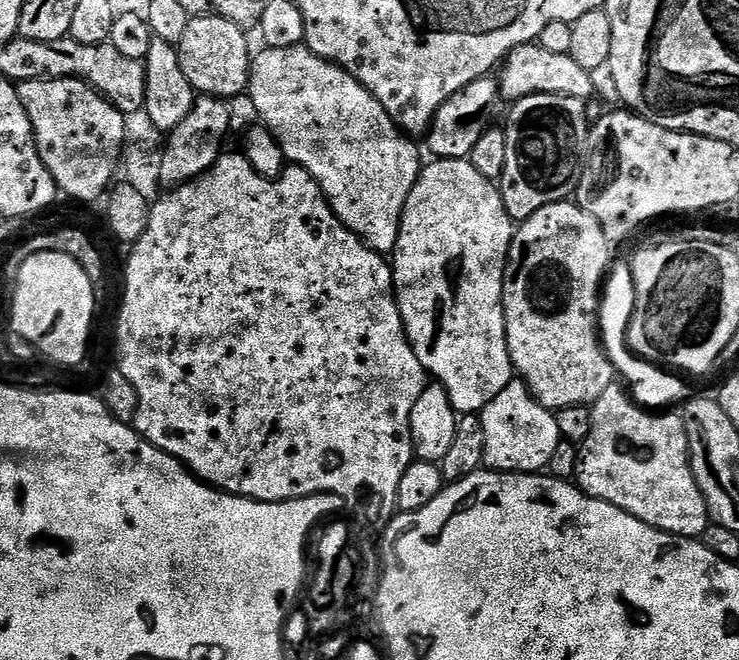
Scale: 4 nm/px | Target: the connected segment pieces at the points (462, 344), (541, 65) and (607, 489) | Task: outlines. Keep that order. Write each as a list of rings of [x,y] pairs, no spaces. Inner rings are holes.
[[[433,159],[432,164],[425,163],[420,170],[420,177],[414,182],[414,190],[410,190],[410,198],[406,198],[406,206],[402,210],[400,229],[398,230],[398,242],[396,249],[390,253],[392,266],[392,287],[396,293],[396,305],[400,307],[404,329],[408,335],[410,346],[414,354],[418,354],[418,362],[422,362],[424,371],[429,377],[434,378],[435,383],[441,384],[450,398],[450,402],[460,414],[479,414],[484,407],[514,378],[514,369],[508,339],[506,338],[506,326],[504,325],[504,263],[508,261],[508,251],[512,245],[514,235],[514,222],[510,214],[506,214],[506,206],[500,197],[500,189],[493,181],[482,178],[478,170],[474,170],[471,159],[466,160],[438,160]]]
[[[536,42],[523,44],[509,52],[499,72],[500,94],[508,102],[515,102],[527,96],[533,96],[535,92],[564,94],[570,98],[578,98],[588,102],[591,101],[592,91],[596,88],[595,82],[592,81],[595,80],[593,73],[587,72],[582,66],[578,66],[578,62],[574,62],[572,56],[550,54],[550,50],[542,50],[539,43]]]
[[[619,386],[607,388],[591,405],[591,410],[590,438],[579,445],[580,457],[574,477],[580,491],[638,518],[638,522],[646,522],[646,526],[654,526],[675,536],[700,538],[710,525],[710,517],[706,498],[692,473],[683,419],[679,415],[651,416],[643,412],[638,405],[628,401],[627,394]]]

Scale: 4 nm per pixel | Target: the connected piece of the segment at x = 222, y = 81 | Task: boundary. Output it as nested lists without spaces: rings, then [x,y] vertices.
[[[191,17],[178,45],[182,74],[186,74],[190,86],[205,96],[231,98],[245,95],[253,57],[253,53],[248,52],[248,36],[245,29],[234,22],[226,22],[226,18]]]

